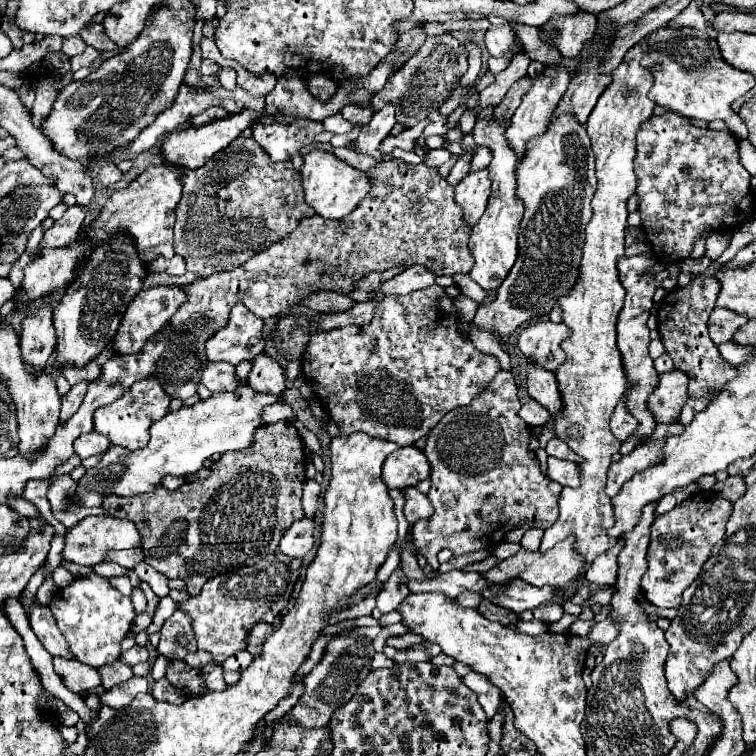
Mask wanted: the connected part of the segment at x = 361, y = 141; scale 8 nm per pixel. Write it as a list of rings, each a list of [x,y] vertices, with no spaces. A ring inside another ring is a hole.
[[[383,106],[377,114],[373,114],[371,122],[361,128],[359,138],[355,140],[355,152],[373,156],[379,162],[387,160],[387,154],[379,152],[379,146],[393,126],[395,126],[395,108]]]

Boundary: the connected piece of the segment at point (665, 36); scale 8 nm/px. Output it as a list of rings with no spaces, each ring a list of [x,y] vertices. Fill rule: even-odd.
[[[659,28],[645,40],[649,52],[643,56],[641,66],[653,74],[653,86],[647,96],[655,104],[685,118],[707,122],[721,118],[739,140],[747,138],[747,126],[739,114],[731,110],[731,104],[755,86],[755,78],[751,78],[751,74],[727,66],[723,58],[719,58],[717,42],[695,28]]]

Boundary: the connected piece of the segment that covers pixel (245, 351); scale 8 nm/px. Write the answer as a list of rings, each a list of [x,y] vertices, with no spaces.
[[[243,304],[233,306],[229,324],[205,344],[205,354],[209,360],[223,360],[233,366],[253,360],[263,350],[263,320],[255,318],[255,314],[251,314]]]

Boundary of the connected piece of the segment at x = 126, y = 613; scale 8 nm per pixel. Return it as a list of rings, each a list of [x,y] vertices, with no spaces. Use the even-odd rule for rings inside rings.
[[[95,574],[93,578],[75,578],[67,588],[57,590],[49,608],[61,634],[67,640],[73,660],[79,660],[81,664],[89,664],[93,668],[113,664],[119,658],[121,640],[127,636],[135,620],[131,598],[115,590],[107,578]]]

